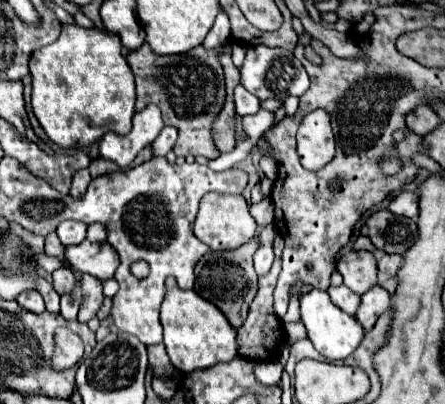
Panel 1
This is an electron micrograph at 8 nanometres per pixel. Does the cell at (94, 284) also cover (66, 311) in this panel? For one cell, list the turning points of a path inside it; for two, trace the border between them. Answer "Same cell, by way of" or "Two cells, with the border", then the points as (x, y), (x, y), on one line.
Two cells, with the border (77, 320), (78, 312), (82, 303), (82, 274)

